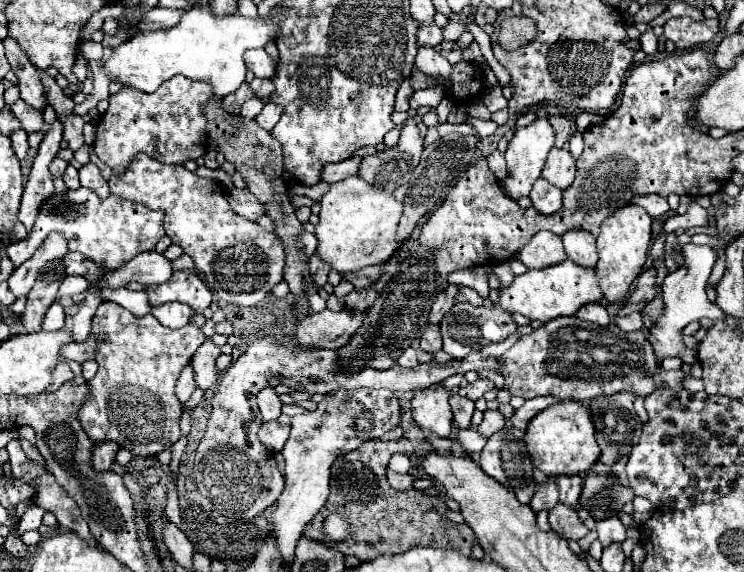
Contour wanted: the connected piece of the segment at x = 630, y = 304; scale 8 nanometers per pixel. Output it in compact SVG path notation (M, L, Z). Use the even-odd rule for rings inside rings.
M645 270L639 278L637 278L637 286L631 294L631 298L627 300L627 304L619 310L619 316L627 316L631 312L641 312L645 308L645 304L649 304L655 296L657 296L657 274L655 270Z

